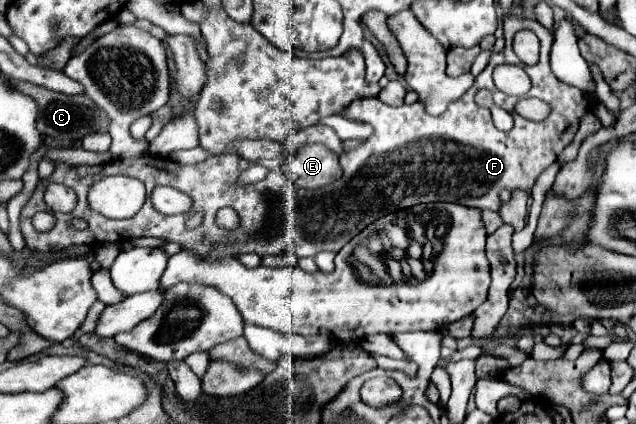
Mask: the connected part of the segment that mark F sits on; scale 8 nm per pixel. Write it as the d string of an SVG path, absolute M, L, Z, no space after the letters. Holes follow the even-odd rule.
M507 16L505 18L505 48L501 52L495 52L489 58L487 68L475 78L475 84L461 100L455 100L449 104L449 108L441 116L431 116L425 112L425 104L417 100L415 104L403 104L403 106L389 106L381 102L379 98L361 98L355 100L345 114L349 118L357 118L361 122L373 124L375 134L365 140L357 150L343 152L343 142L335 134L333 128L327 126L327 148L339 154L341 168L345 174L341 180L337 180L331 186L319 188L319 190L305 190L305 198L297 202L297 208L291 210L289 202L281 202L281 196L287 196L293 190L291 180L285 176L283 160L273 158L269 160L269 176L257 184L249 184L243 188L235 188L235 182L249 166L247 160L239 158L237 154L219 154L211 156L201 164L195 166L183 166L173 162L171 158L161 156L139 156L129 160L113 160L101 164L101 166L67 166L67 164L55 164L55 172L49 178L49 182L57 182L63 186L69 186L77 194L77 206L71 214L57 212L57 224L49 232L37 232L31 226L31 218L37 212L45 212L45 200L43 190L45 184L39 182L37 190L21 210L21 232L27 242L29 250L35 252L57 252L61 248L73 246L73 244L87 244L97 246L105 242L69 242L69 238L111 238L111 242L123 242L129 238L139 236L157 236L167 242L179 242L183 248L193 250L201 258L225 258L225 256L237 256L241 252L255 252L259 256L267 254L281 254L285 250L293 250L297 256L317 256L323 250L339 252L353 236L357 236L363 228L367 228L377 218L395 212L397 208L409 208L415 204L427 204L427 202L457 202L463 206L473 206L479 210L499 210L503 206L499 192L501 188L507 190L525 190L531 194L531 188L539 174L551 166L557 156L563 152L563 148L573 140L579 120L585 112L591 110L591 100L585 92L557 80L549 68L549 48L553 44L553 32L545 26L537 24L537 20L521 20ZM519 30L533 30L541 40L541 60L535 66L523 66L523 70L531 78L531 90L525 98L539 98L547 102L553 112L543 122L529 122L515 114L513 106L517 104L517 96L507 96L499 90L495 90L495 104L507 110L513 116L513 128L509 132L499 132L493 126L491 112L487 108L479 108L473 102L473 94L479 88L491 88L493 90L493 68L499 64L519 64L519 58L515 56L511 42L515 32ZM111 174L123 174L137 178L147 188L147 200L143 208L129 220L111 220L101 216L99 212L89 208L87 192L89 188ZM155 186L171 186L193 200L193 210L205 212L205 222L195 228L185 228L185 214L165 216L157 212L149 200ZM231 206L237 210L241 218L241 226L237 230L221 230L215 224L215 214L219 208ZM71 218L85 218L89 222L87 230L75 230L69 226Z

